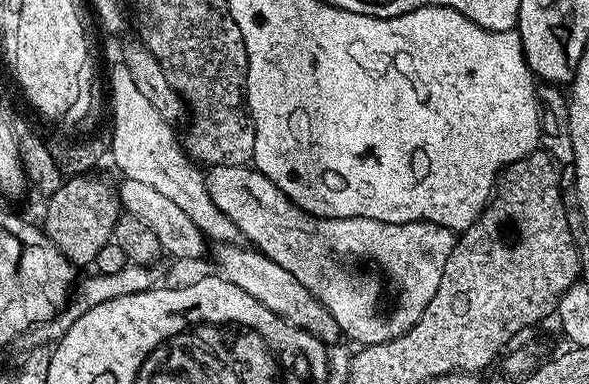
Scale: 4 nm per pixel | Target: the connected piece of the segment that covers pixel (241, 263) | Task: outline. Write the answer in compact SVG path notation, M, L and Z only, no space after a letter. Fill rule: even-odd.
M222 244L215 249L218 250L214 254L215 260L218 261L217 273L221 277L236 284L236 288L244 288L244 292L248 292L252 300L260 300L264 308L276 312L276 316L292 323L296 328L307 330L323 344L331 344L330 342L340 338L340 331L332 312L328 312L328 308L320 304L317 296L308 292L308 288L304 288L304 284L300 284L300 280L296 280L296 276L288 272L288 268L276 264L276 260L264 256L258 250L253 248L241 250L242 248L238 244Z

